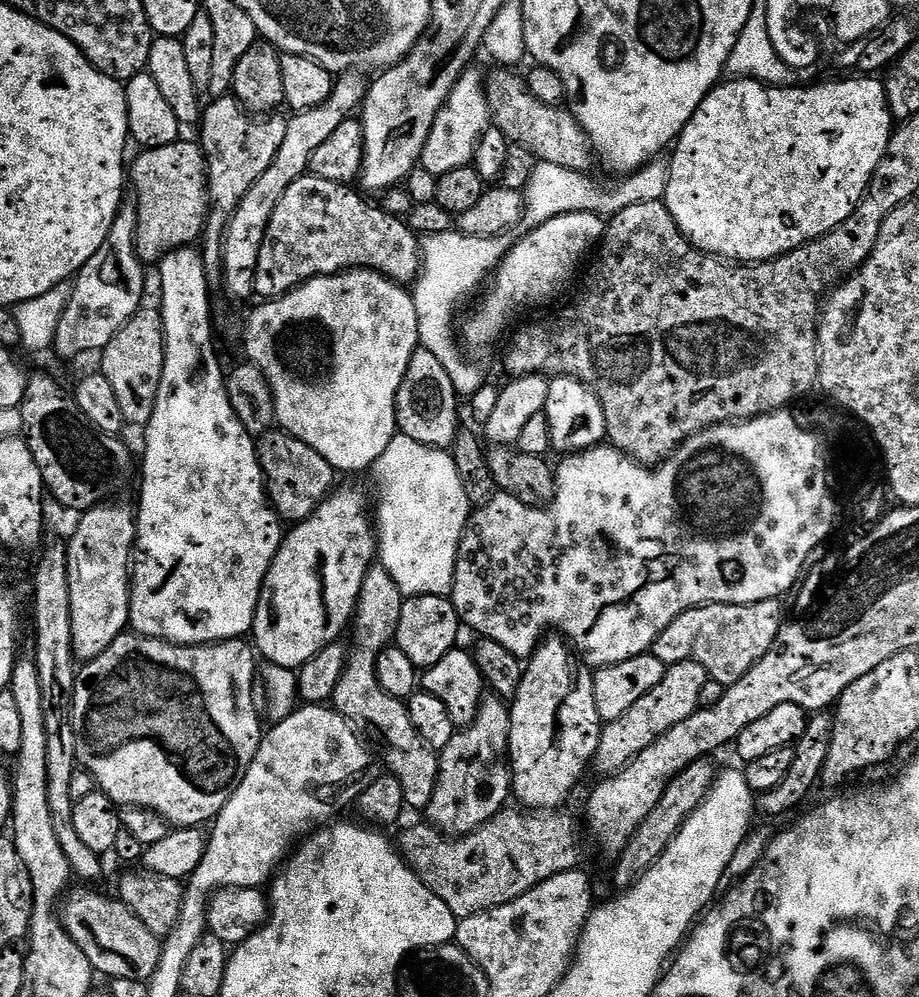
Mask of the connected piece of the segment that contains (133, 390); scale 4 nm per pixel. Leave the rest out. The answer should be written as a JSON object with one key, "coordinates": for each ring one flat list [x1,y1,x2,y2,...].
{"coordinates":[[141,306,128,319,126,326,122,326,118,334,114,334,114,338,104,347,99,360,99,371,110,381,114,395,118,397,125,425,147,426,154,414,154,402,158,398,164,365,164,323,159,307]]}

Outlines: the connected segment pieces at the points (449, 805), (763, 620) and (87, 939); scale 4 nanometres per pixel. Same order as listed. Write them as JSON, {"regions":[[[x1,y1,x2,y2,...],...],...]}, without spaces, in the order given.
{"regions":[[[486,694,480,699,480,705,476,711,476,717,474,717,467,726,461,727,453,736,450,738,450,742,446,745,443,750,438,754,440,761,440,769,438,770,438,778,436,779,436,785,434,786,434,794,430,798,426,809,427,819,431,821,435,827,443,830,448,834,463,834,466,832,472,832,476,828,483,826,491,816,498,814,500,809,505,807,509,803,510,793,512,790,512,770,510,767,510,761,508,758,508,739,510,738,510,718,508,713,510,711,509,705,505,701,499,700,496,696]],[[763,600,757,604,705,604,699,608,691,608,674,618,674,622,670,622,670,626,666,626,662,634,658,634,650,649,651,655,656,656,658,662,665,666,683,660,693,660,702,665,709,674,728,671,739,673,740,664,744,664,745,669,754,667,774,646,782,627,780,606,777,601]],[[72,892,67,893,66,899,62,904,62,923,64,929,70,934,70,938,78,946,78,950,82,950,82,954,86,954,86,958,90,958,93,969,97,973,100,972,107,978,117,980,118,978,134,978,135,980,149,981,154,974,154,970,160,961,161,941,158,937,151,933,138,920,138,918,129,910,119,898,111,898,108,896,99,896,96,892]]]}

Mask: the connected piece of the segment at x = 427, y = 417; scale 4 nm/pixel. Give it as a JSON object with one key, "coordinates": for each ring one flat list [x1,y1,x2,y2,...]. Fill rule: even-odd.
{"coordinates":[[419,347,406,366,406,378,396,399,396,427,401,433,422,446,451,449,456,441,460,424,460,412,456,409,458,393,453,380,453,373,443,364,441,357,430,350]]}

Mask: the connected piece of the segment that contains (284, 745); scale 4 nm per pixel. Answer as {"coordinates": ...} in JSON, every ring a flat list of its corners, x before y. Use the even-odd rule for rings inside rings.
{"coordinates":[[304,704,297,707,290,718,272,724,269,729,269,732,267,729,263,733,254,762,250,762,239,786,211,825,212,836,210,832,198,866,191,869,190,879,187,881,189,884,186,884,186,900,193,906,199,905,205,897,217,890,260,888,267,885,297,841,307,837,317,826,327,825,335,817,332,816,335,812,340,812,351,804,353,807,366,786,376,780,378,760,373,749,371,752,360,741,363,740,361,733,331,706]]}

